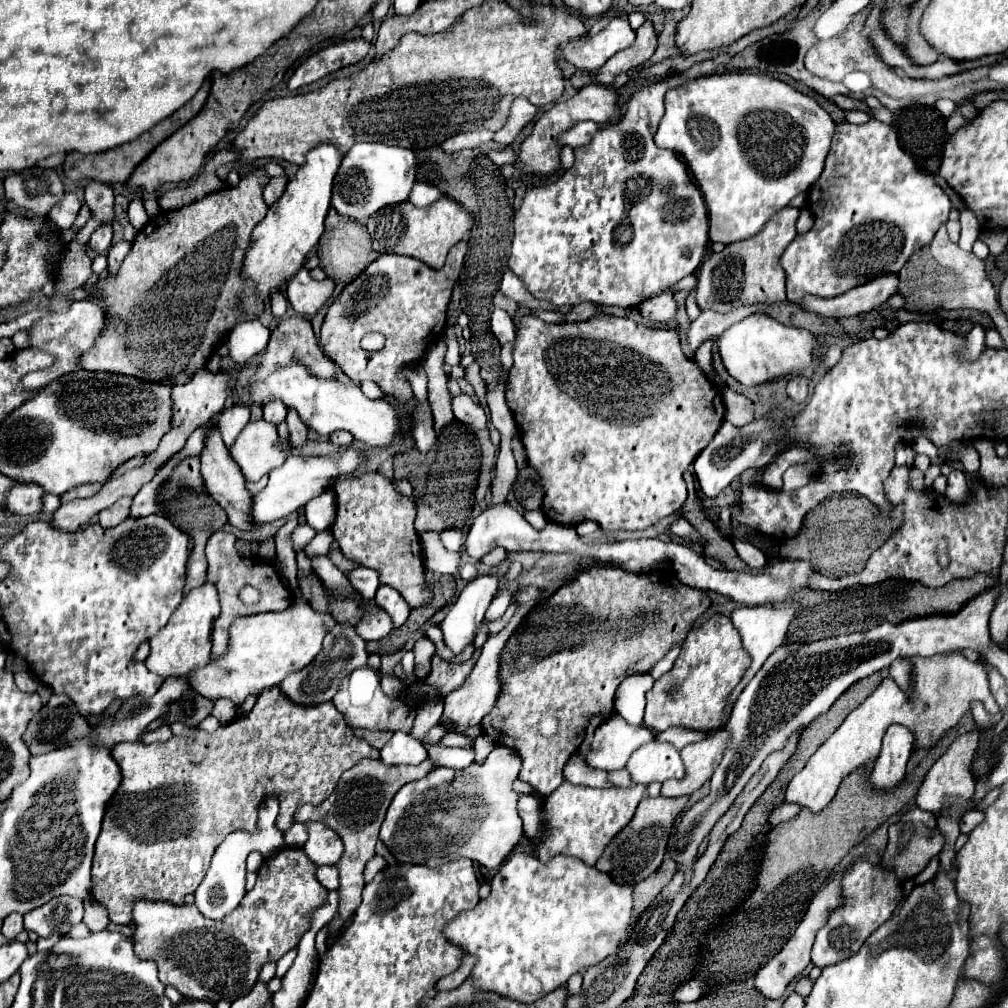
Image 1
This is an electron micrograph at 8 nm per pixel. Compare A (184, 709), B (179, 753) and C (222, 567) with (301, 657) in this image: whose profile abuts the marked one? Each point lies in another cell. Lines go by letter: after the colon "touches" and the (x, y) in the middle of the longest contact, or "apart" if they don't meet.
A: touches (201, 695)
B: touches (267, 688)
C: touches (250, 615)

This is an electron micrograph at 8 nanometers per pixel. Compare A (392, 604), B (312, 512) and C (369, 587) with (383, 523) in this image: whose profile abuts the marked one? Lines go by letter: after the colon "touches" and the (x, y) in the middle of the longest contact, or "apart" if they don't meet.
A: touches (398, 593)
B: touches (335, 510)
C: touches (372, 569)

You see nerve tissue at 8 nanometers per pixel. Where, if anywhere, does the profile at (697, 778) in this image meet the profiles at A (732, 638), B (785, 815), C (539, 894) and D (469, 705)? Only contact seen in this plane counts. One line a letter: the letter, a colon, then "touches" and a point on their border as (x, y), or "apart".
A: touches (715, 729)
B: apart
C: apart
D: apart

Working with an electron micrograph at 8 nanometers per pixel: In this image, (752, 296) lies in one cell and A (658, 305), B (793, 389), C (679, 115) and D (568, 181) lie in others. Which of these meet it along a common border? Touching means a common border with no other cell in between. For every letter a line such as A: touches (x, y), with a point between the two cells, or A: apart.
A: apart
B: apart
C: touches (757, 231)
D: touches (701, 263)

